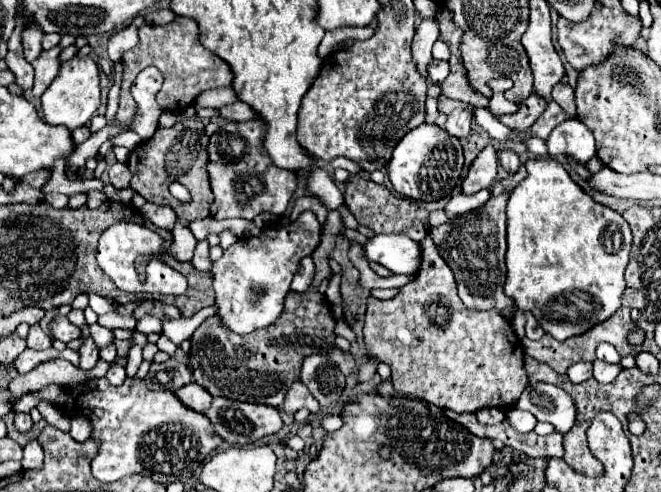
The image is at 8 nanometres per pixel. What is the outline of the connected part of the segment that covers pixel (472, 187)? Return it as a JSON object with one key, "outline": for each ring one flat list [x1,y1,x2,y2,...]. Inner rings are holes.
{"outline":[[487,146,471,164,467,178,463,180,463,194,475,194,481,188,491,188,497,178,497,152]]}

